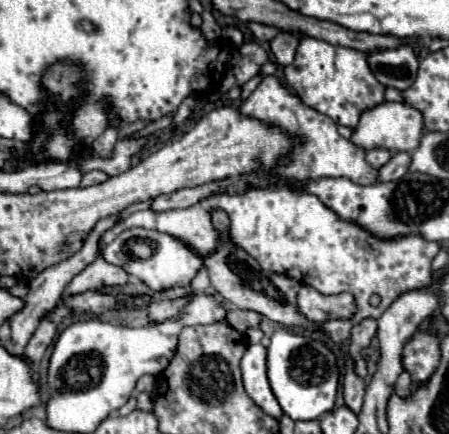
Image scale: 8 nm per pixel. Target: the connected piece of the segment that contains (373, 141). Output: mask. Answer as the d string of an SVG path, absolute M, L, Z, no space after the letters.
M382 103L382 105L376 105L374 109L366 109L366 113L362 113L358 125L352 131L350 141L364 151L380 147L380 149L388 149L388 151L412 153L420 143L422 129L424 129L424 123L422 123L422 115L418 109L408 107L404 103Z

